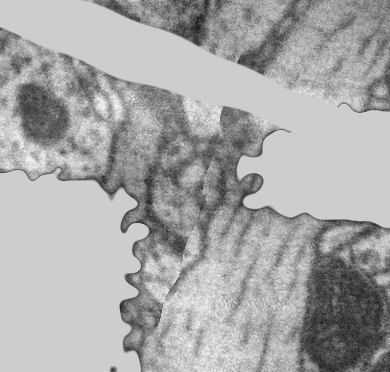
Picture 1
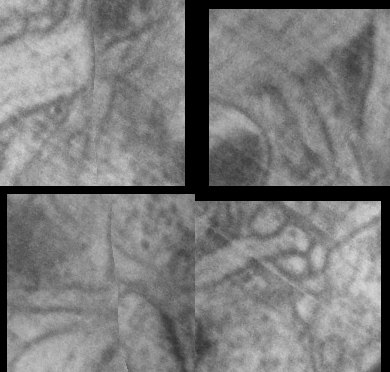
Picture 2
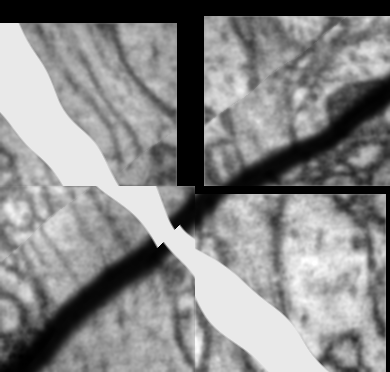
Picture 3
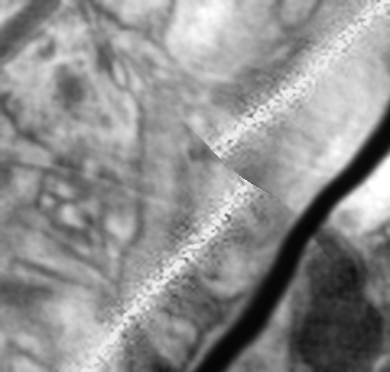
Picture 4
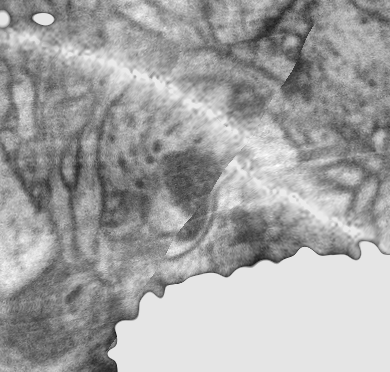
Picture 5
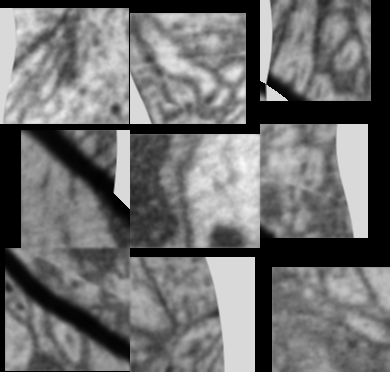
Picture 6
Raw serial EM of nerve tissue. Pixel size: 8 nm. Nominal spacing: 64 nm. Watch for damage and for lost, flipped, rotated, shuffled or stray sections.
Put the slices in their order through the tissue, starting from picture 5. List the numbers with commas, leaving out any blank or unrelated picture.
5, 2, 6, 4, 1, 3

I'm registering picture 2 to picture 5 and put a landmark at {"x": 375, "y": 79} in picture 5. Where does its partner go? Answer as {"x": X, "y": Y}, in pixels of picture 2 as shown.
{"x": 278, "y": 368}

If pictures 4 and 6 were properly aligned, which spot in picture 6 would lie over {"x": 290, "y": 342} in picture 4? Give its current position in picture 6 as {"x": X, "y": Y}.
{"x": 184, "y": 213}

